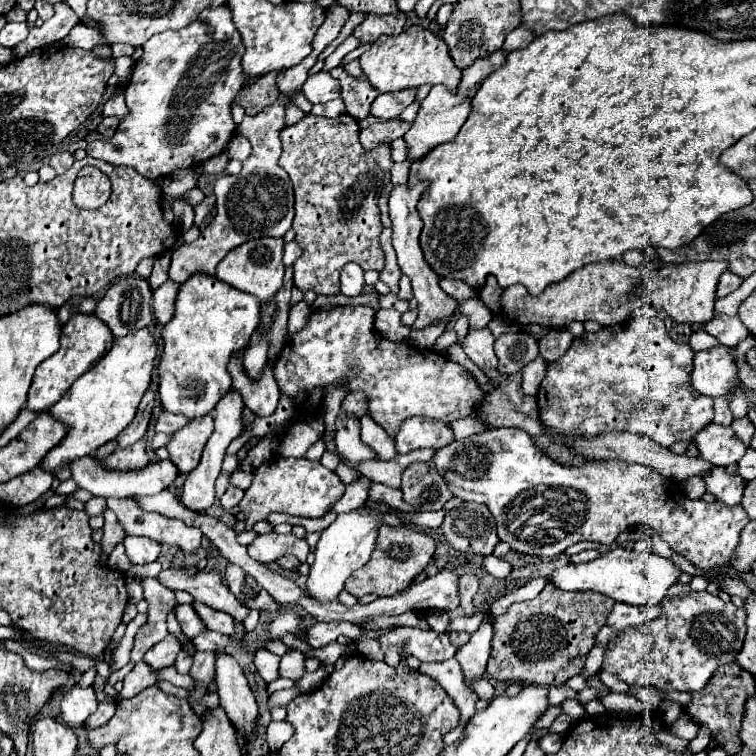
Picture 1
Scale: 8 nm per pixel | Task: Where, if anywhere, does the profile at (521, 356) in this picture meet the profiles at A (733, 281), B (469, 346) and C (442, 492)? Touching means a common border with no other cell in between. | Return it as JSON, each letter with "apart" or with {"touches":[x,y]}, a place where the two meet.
{"A":"apart","B":{"touches":[495,353]},"C":"apart"}

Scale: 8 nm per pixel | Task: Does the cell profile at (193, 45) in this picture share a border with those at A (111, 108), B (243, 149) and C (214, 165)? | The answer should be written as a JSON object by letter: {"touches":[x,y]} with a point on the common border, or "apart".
{"A":{"touches":[126,103]},"B":{"touches":[230,140]},"C":{"touches":[211,157]}}

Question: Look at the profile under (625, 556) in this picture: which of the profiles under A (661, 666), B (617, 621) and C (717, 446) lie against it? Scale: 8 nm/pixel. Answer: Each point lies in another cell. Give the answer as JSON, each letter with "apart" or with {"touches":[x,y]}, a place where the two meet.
{"A":{"touches":[667,591]},"B":{"touches":[637,605]},"C":"apart"}

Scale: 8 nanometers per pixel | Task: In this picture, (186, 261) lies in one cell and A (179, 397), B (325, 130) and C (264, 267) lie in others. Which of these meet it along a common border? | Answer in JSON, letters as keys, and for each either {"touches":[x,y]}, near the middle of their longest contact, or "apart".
{"A":{"touches":[198,273]},"B":{"touches":[286,173]},"C":{"touches":[243,243]}}

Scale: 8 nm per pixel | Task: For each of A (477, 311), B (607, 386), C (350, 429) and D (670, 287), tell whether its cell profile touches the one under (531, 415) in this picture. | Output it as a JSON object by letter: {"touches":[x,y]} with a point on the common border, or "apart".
{"A":"apart","B":{"touches":[539,419]},"C":"apart","D":"apart"}

